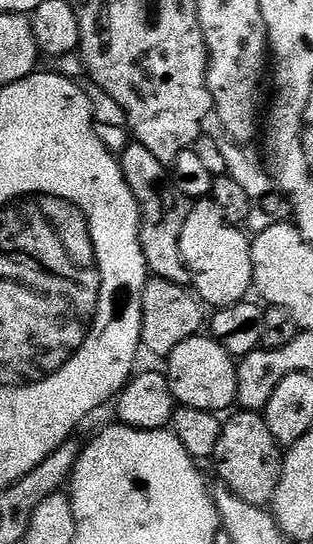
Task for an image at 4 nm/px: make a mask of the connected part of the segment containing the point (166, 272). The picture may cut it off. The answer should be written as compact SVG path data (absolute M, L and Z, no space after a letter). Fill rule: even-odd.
M132 141L131 146L118 155L119 166L123 169L125 180L131 184L131 190L137 196L143 196L146 190L155 190L155 202L159 207L154 210L147 204L139 207L139 239L141 240L141 252L147 261L147 269L156 278L164 278L175 282L179 286L187 286L191 281L191 274L183 263L181 256L181 232L183 231L183 218L180 215L171 214L171 198L167 190L159 186L159 182L168 181L168 167L149 148L145 148L137 141Z

